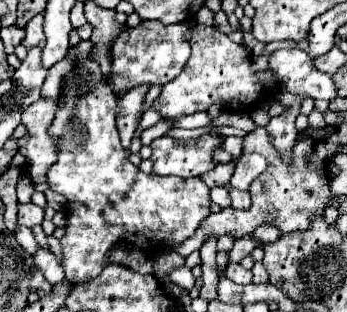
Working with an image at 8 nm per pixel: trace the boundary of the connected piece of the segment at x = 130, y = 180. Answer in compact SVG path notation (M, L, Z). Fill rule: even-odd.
M80 54L80 56L76 58L76 68L74 68L70 74L66 74L66 76L62 78L62 98L60 98L62 106L58 108L58 114L56 114L56 118L54 118L52 126L50 126L50 134L56 138L56 146L58 146L58 160L56 160L54 166L48 170L48 184L50 184L52 190L64 194L66 200L68 200L68 204L66 204L66 234L64 234L62 240L60 240L62 256L64 256L64 258L62 258L62 266L64 266L64 272L66 272L66 278L68 278L70 284L82 284L82 282L90 282L92 278L96 278L96 276L102 272L102 268L104 268L106 264L110 264L110 262L108 262L108 250L110 250L114 244L118 244L118 242L128 242L128 244L138 246L140 250L148 250L148 248L174 248L174 246L180 246L180 244L182 244L184 240L188 240L190 236L194 236L196 230L198 230L198 226L200 226L212 212L210 212L210 188L204 184L204 180L202 180L200 176L196 176L196 178L178 178L178 176L158 176L158 174L154 174L154 172L152 172L152 174L144 174L138 166L134 166L134 164L128 160L126 150L122 148L122 142L120 142L118 128L116 128L116 106L118 106L118 102L116 102L116 96L114 96L112 88L110 88L108 84L100 84L102 74L100 74L100 68L98 68L96 62L92 62L88 56ZM70 74L80 76L82 80L84 80L84 74L86 74L86 80L92 80L92 82L98 82L98 84L94 86L92 92L86 94L86 92L78 90L78 86L74 86L74 78L70 78Z

